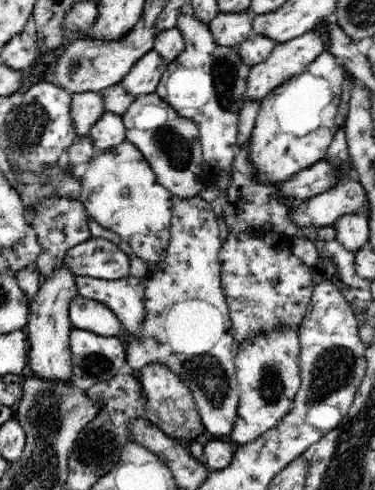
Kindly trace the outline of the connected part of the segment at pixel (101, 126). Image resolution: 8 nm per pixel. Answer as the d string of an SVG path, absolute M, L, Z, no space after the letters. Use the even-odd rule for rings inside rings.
M105 111L103 117L99 118L90 129L88 137L97 154L125 142L126 129L122 116Z

